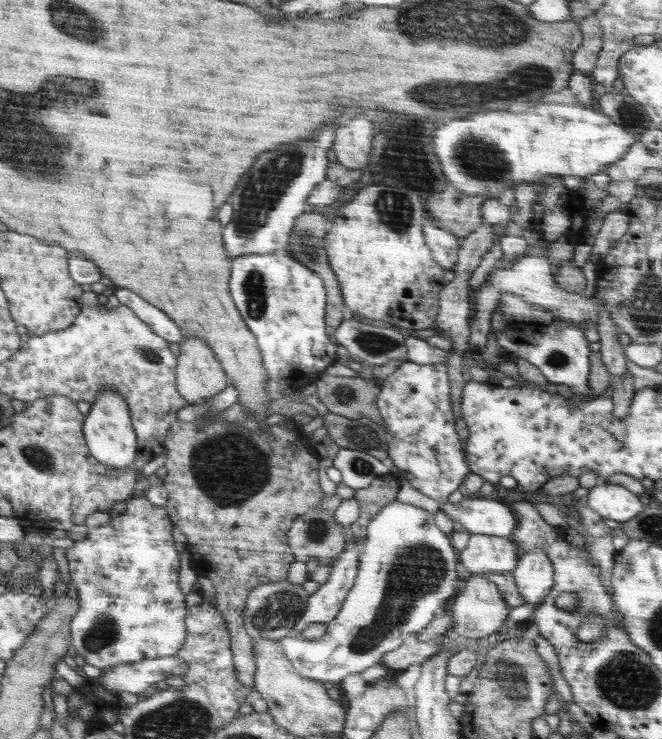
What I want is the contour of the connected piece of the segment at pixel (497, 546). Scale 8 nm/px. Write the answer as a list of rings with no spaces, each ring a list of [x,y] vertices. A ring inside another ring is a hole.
[[[471,534],[470,542],[460,551],[460,564],[467,574],[508,572],[518,567],[521,552],[509,537]]]

